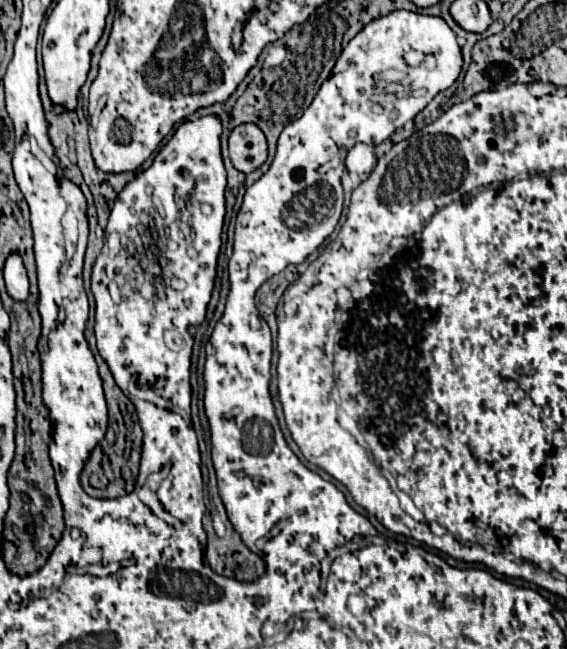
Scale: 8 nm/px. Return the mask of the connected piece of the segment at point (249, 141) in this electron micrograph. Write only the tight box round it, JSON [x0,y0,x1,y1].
[228,123,266,173]

